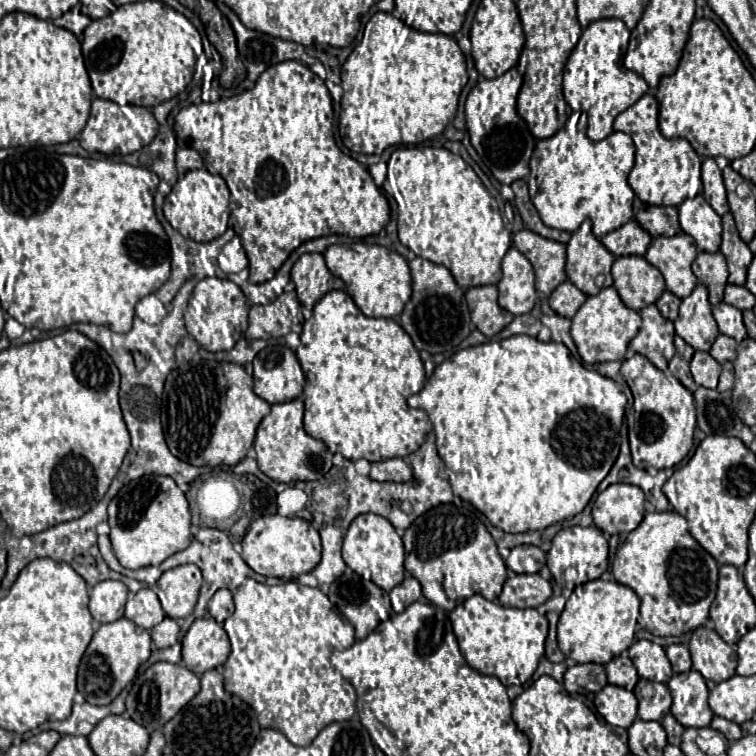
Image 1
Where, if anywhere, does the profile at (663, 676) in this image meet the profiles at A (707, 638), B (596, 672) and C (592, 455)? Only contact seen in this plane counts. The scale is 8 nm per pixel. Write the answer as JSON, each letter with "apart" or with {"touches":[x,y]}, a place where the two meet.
{"A":"apart","B":"apart","C":"apart"}

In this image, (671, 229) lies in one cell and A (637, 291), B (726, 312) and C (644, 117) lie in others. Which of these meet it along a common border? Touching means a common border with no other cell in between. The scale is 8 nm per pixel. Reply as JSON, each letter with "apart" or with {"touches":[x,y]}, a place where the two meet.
{"A":"apart","B":"apart","C":{"touches":[653,204]}}

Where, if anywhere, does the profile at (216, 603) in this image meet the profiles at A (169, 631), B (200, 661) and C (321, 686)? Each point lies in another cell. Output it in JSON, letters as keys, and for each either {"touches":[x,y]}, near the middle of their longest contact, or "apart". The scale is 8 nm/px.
{"A":"apart","B":{"touches":[214,619]},"C":{"touches":[233,610]}}

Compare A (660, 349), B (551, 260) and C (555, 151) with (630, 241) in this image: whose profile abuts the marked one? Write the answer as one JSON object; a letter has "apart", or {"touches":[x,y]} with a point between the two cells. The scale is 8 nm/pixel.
{"A":"apart","B":"apart","C":{"touches":[615,229]}}

